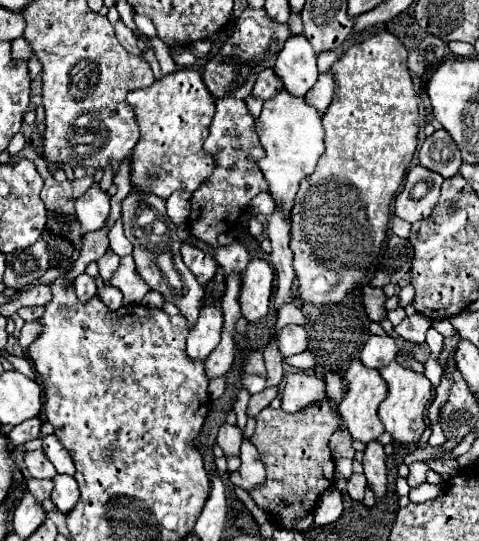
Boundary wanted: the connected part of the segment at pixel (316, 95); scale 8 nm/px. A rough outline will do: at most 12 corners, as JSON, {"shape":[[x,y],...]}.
{"shape":[[320,73],[306,101],[320,115],[334,95],[332,73]]}

